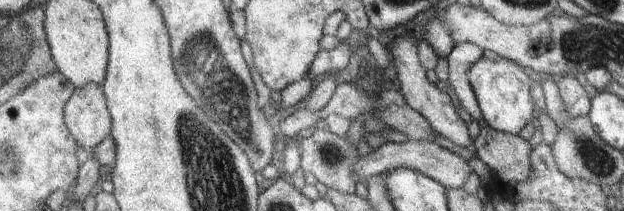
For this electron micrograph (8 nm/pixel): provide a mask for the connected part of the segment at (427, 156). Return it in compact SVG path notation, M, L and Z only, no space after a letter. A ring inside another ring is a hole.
M407 140L404 143L385 143L365 156L357 157L355 166L353 166L353 172L355 172L353 180L355 180L355 184L365 183L369 177L380 175L384 171L390 171L394 168L408 168L419 171L421 174L440 182L445 188L450 189L461 189L466 178L472 173L465 159L450 150L444 149L437 143Z

